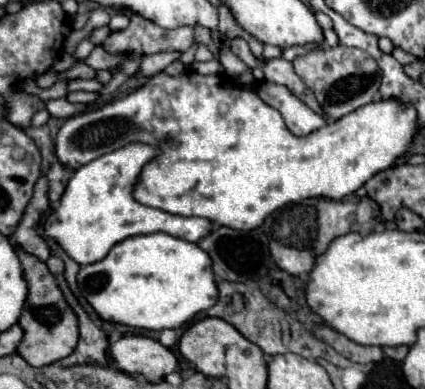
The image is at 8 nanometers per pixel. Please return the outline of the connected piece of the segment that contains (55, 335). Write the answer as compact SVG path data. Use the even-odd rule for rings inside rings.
M23 248L17 250L17 256L21 258L25 278L29 282L29 296L23 308L23 314L19 318L19 324L25 330L23 342L19 344L19 354L31 364L31 366L47 366L53 364L65 356L69 356L75 350L75 344L79 340L79 326L77 316L71 310L71 306L65 302L63 292L59 290L55 276L49 272L47 264L41 262L37 256L31 256L29 252L23 252Z

